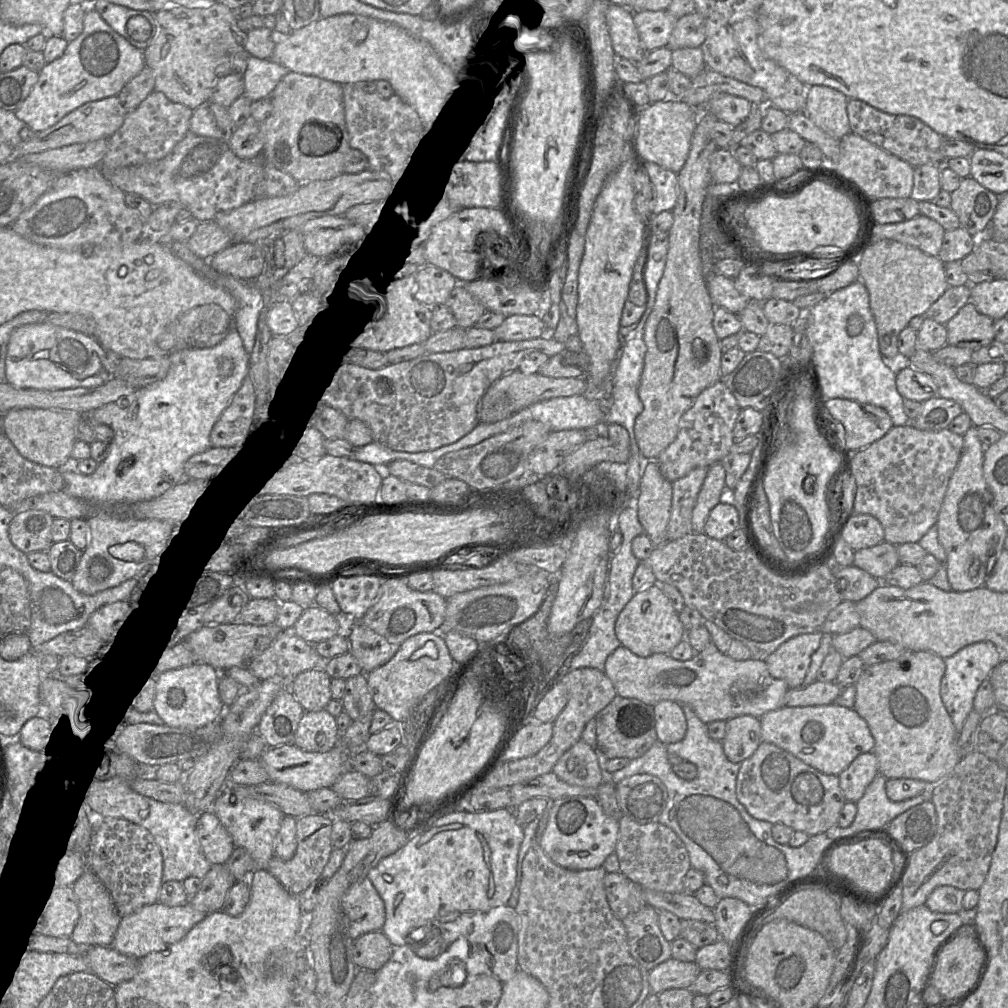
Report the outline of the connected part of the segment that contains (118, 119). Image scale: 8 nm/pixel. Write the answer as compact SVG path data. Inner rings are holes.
M110 96L85 103L68 113L50 128L36 132L31 140L27 142L21 141L15 147L15 155L35 154L73 144L109 139L122 126L127 113L117 96Z

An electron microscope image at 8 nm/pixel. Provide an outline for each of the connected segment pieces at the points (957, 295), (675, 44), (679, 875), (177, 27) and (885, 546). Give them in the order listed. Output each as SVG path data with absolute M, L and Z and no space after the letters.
M971 284L949 286L923 316L940 324L946 324L958 311L970 301Z
M693 12L676 20L666 47L672 51L679 48L697 48L705 39L705 19L701 14Z
M623 815L619 820L616 854L619 859L620 872L643 888L668 893L686 892L684 890L683 879L691 868L689 854L683 841L668 826L659 822L639 824L630 817Z
M220 2L198 8L170 6L154 16L157 36L143 50L146 66L154 74L154 90L194 110L209 101L220 78L232 73L234 55L244 47L247 33L237 26L233 10Z
M885 541L872 547L856 550L854 554L853 565L882 582L899 564L897 546Z

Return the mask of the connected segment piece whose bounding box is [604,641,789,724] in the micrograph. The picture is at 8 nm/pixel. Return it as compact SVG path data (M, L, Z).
M712 641L705 649L695 653L690 660L686 661L675 660L665 653L640 657L620 645L607 657L604 673L613 683L618 696L637 699L651 706L663 700L688 705L705 724L716 720L727 721L741 715L761 718L767 712L784 706L784 697L789 689L784 680L770 675L765 661L754 659L735 660L726 653L721 653Z

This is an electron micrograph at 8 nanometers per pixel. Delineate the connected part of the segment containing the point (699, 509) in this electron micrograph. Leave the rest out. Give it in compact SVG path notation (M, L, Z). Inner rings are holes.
M716 462L709 467L696 505L692 513L692 525L695 533L704 533L704 526L710 511L720 503L726 480L726 471L721 462Z

